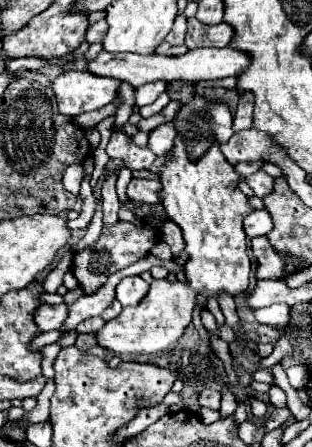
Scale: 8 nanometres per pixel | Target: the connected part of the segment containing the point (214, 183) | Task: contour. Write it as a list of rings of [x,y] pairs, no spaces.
[[[196,97],[194,101],[182,105],[180,113],[176,115],[176,119],[174,119],[172,123],[174,123],[176,129],[178,129],[178,137],[176,137],[176,143],[174,143],[174,149],[172,149],[172,155],[174,155],[172,161],[160,171],[160,183],[162,183],[162,205],[164,205],[164,211],[166,211],[168,219],[174,221],[174,223],[182,229],[182,233],[184,233],[184,241],[186,241],[184,253],[188,255],[188,259],[186,259],[186,263],[184,263],[186,281],[188,281],[188,287],[196,293],[196,305],[204,305],[202,309],[206,309],[206,303],[208,303],[210,299],[218,299],[222,293],[228,293],[228,295],[232,295],[232,297],[236,299],[238,295],[244,295],[246,289],[248,289],[248,275],[250,275],[250,269],[252,269],[252,261],[250,261],[250,257],[248,257],[248,253],[246,253],[248,247],[246,247],[246,233],[244,233],[244,229],[242,229],[242,221],[244,221],[246,215],[252,213],[252,207],[248,205],[246,195],[238,191],[238,179],[240,179],[240,177],[234,173],[234,167],[226,161],[226,157],[222,157],[222,151],[220,151],[220,143],[228,141],[230,135],[232,135],[232,113],[228,111],[226,103],[222,103],[222,101],[206,101],[206,99],[202,99],[202,97]]]

